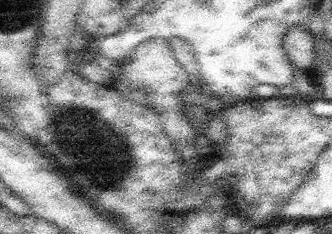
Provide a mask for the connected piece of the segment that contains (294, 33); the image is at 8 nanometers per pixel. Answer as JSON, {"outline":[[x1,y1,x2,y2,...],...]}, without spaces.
{"outline":[[298,22,286,34,283,45,293,68,309,73,315,59,315,44,309,28]]}

